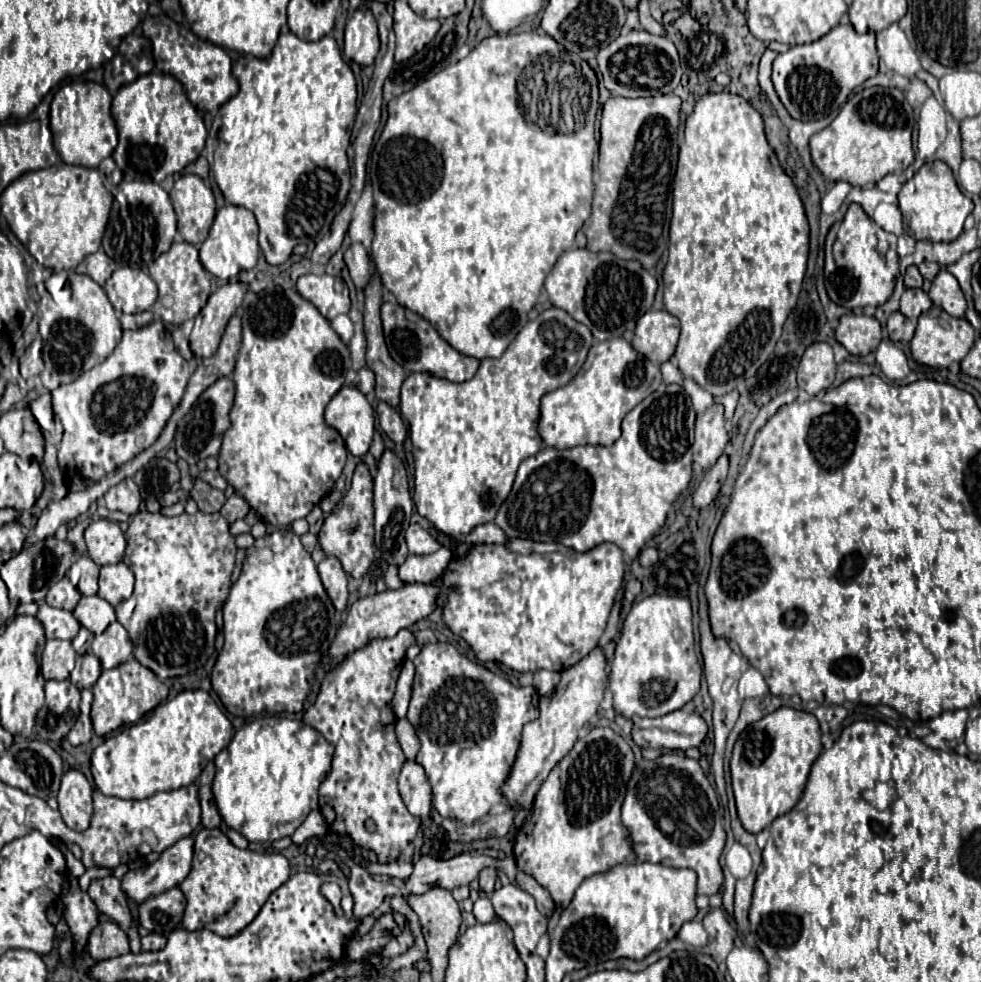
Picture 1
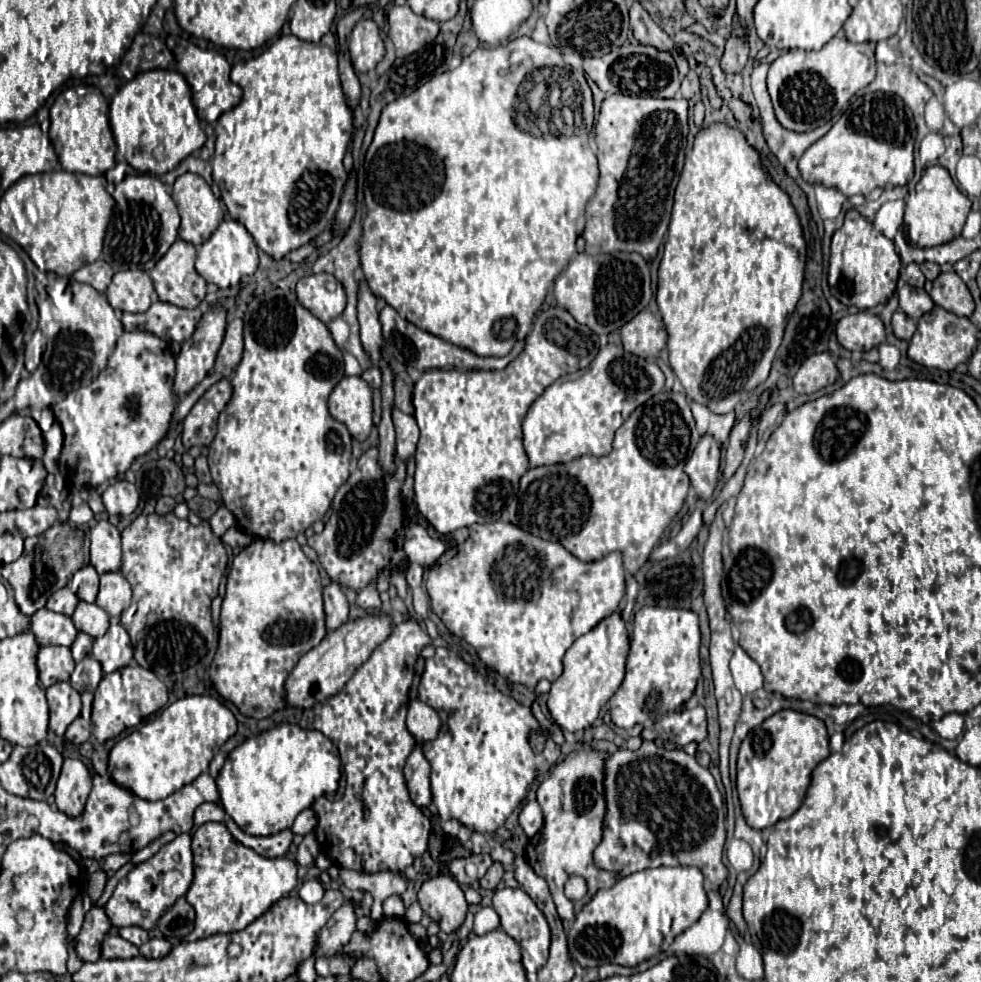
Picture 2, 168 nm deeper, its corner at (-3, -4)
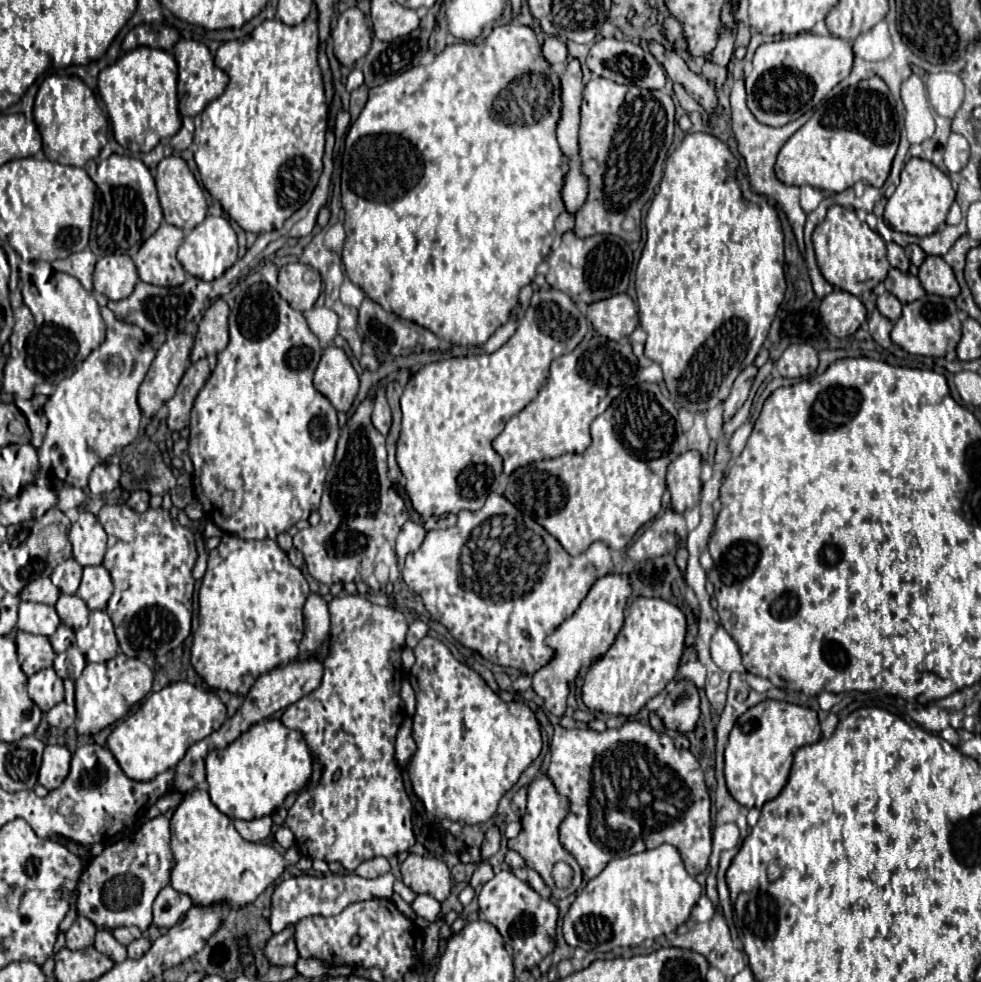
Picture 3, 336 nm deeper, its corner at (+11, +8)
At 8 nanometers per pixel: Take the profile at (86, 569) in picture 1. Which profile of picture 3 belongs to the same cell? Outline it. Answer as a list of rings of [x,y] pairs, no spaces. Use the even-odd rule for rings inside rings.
[[[68,558],[66,562],[59,564],[52,574],[52,582],[64,594],[76,594],[80,580],[82,580],[82,566],[74,558]]]

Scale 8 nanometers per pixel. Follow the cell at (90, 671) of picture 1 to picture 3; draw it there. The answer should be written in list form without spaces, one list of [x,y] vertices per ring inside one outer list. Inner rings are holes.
[[[70,646],[66,652],[58,654],[54,660],[54,670],[60,678],[76,680],[82,674],[84,666],[86,666],[86,658],[82,656],[82,652],[76,646]]]

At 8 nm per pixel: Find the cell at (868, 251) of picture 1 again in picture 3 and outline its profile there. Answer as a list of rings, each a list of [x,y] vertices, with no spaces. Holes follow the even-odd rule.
[[[838,204],[828,208],[824,222],[818,224],[818,228],[814,230],[814,250],[818,268],[826,282],[854,296],[876,288],[890,268],[886,260],[886,242],[882,240],[882,236],[870,230],[868,224],[862,222],[854,210]]]

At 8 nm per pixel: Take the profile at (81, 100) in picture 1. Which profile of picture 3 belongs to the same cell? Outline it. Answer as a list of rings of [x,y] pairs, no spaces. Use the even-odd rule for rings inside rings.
[[[48,76],[38,88],[34,102],[34,122],[42,134],[44,154],[60,164],[84,166],[96,158],[106,144],[108,120],[98,106],[94,92],[78,76]]]

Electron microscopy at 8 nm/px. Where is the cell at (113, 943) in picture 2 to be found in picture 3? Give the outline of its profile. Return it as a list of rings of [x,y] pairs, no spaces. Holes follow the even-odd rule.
[[[98,930],[96,932],[96,938],[94,938],[94,948],[106,956],[110,956],[116,964],[118,962],[124,962],[128,956],[126,956],[126,946],[122,946],[110,930]]]

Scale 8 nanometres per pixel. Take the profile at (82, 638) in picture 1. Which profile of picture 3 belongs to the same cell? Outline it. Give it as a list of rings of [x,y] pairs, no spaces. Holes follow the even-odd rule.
[[[60,624],[58,630],[50,636],[50,642],[52,642],[54,652],[60,654],[60,652],[64,652],[74,642],[74,630],[68,628],[68,626],[64,626],[64,624]]]

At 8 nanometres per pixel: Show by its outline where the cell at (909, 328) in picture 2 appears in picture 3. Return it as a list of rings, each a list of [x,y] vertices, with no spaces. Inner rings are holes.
[[[880,292],[878,294],[878,302],[876,302],[878,310],[890,320],[890,322],[896,322],[902,314],[903,305],[900,304],[900,300],[896,300],[896,296],[892,296],[890,292]]]

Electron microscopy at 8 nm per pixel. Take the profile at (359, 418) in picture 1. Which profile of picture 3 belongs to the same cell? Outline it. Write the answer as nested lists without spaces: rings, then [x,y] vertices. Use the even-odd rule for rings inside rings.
[[[330,346],[314,374],[314,388],[324,394],[338,412],[348,412],[358,394],[358,376],[344,350]]]

